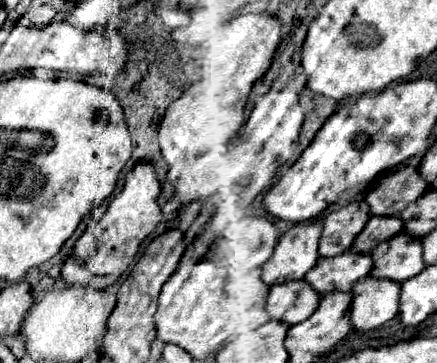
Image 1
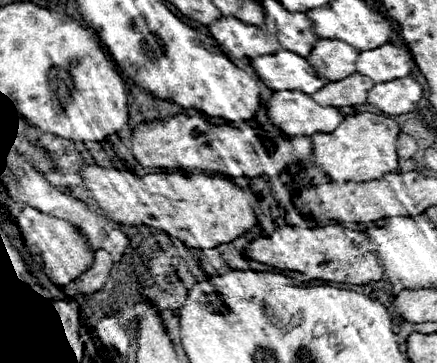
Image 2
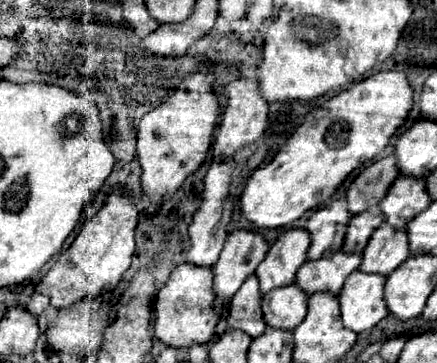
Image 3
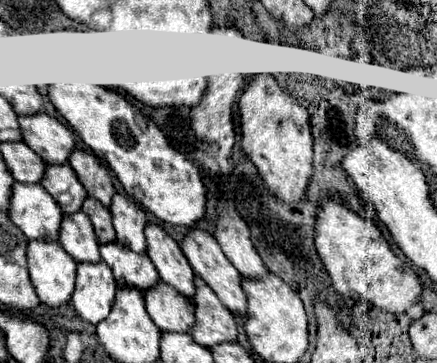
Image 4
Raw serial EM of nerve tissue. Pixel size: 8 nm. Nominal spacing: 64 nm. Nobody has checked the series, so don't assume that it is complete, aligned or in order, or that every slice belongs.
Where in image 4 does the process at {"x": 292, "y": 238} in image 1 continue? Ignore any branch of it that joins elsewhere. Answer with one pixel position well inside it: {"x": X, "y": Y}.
{"x": 172, "y": 267}

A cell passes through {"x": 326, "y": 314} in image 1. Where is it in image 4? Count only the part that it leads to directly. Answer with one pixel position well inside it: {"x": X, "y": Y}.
{"x": 129, "y": 338}

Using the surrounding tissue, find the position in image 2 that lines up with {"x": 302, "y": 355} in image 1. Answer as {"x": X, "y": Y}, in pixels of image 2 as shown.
{"x": 376, "y": 32}

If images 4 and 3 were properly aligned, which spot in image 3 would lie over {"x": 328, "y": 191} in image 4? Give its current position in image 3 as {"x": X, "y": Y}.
{"x": 120, "y": 196}

